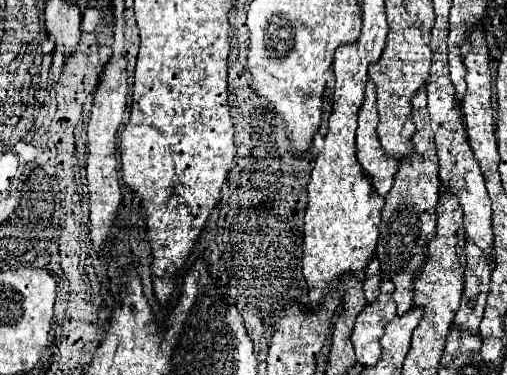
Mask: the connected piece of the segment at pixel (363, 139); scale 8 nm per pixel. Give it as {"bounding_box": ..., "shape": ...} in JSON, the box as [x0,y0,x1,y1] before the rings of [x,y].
{"bounding_box":[357,80,399,196],"shape":[[[369,80],[365,86],[365,102],[359,110],[359,128],[357,128],[357,158],[365,174],[371,178],[379,196],[387,196],[393,186],[393,178],[399,170],[399,160],[387,156],[377,135],[379,122],[376,109],[376,88]]]}

